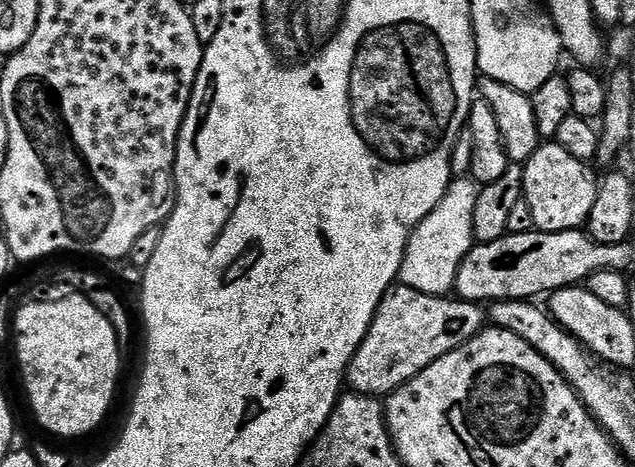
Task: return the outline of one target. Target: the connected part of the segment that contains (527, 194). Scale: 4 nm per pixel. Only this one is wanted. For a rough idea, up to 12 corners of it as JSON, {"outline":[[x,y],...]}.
{"outline":[[540,143],[523,165],[538,231],[586,225],[599,189],[588,161]]}

